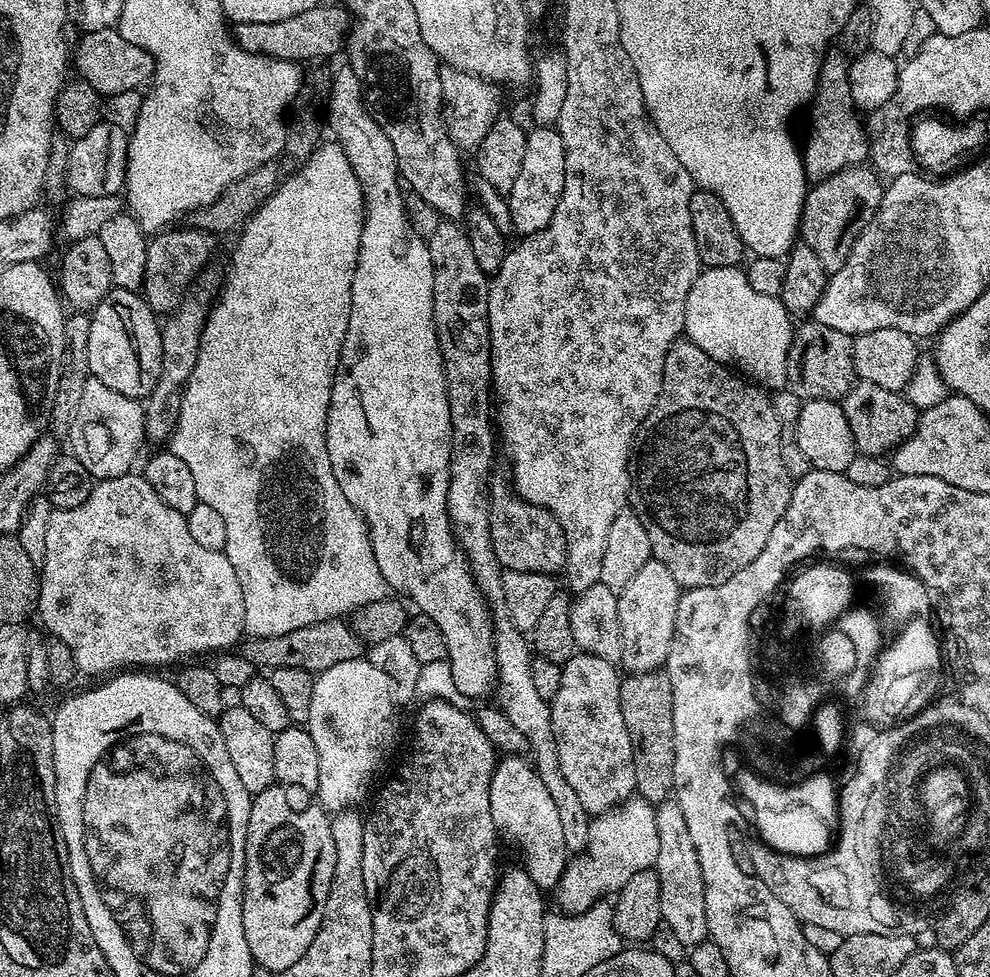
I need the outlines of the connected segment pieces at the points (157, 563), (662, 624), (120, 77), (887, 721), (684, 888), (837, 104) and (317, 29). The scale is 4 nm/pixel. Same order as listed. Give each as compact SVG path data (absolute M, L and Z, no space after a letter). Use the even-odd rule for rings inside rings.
M142 474L93 483L90 498L82 506L53 510L46 525L46 554L38 571L38 620L40 616L48 636L57 636L70 646L76 671L83 675L103 677L113 670L131 669L131 664L152 670L155 664L199 657L199 652L220 654L239 645L240 636L245 635L242 586L230 558L223 551L201 546L190 535L187 515L166 506Z
M653 558L619 592L616 597L622 638L619 663L622 668L624 664L625 673L654 672L667 665L670 642L674 638L674 614L678 614L681 591L670 570Z
M115 27L98 28L83 33L85 36L74 44L74 72L79 79L90 82L101 97L107 98L124 91L143 89L156 75L154 58L142 46L126 42ZM144 84L144 85L143 85Z
M928 616L905 620L899 629L901 632L883 645L870 668L862 695L862 716L877 729L895 728L937 699L936 691L944 676L944 652L940 649L936 628L930 621Z
M665 802L656 808L658 818L658 858L654 870L662 890L662 914L660 919L674 930L680 942L686 946L701 944L709 939L706 926L706 894L702 886L702 866L698 866L698 850L686 830L686 818L679 803Z
M833 46L824 53L816 94L810 101L812 117L808 120L808 137L804 144L802 140L804 173L812 182L825 180L847 168L859 168L870 156L866 124L850 94L849 63L849 57L839 47Z
M324 2L317 3L315 8L302 10L294 18L271 20L270 22L237 23L234 28L234 39L242 50L250 54L262 54L279 60L316 62L319 56L332 56L345 47L350 31L348 9L343 6L331 8Z

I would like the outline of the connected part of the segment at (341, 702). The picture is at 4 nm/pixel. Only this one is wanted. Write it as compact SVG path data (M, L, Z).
M366 658L338 662L330 670L319 673L314 679L314 698L310 702L310 718L306 725L310 738L314 738L314 750L318 750L318 790L314 796L319 807L329 813L345 811L363 798L376 776L376 771L384 764L384 759L396 744L397 705L392 703L392 695L386 682L386 674L378 670Z

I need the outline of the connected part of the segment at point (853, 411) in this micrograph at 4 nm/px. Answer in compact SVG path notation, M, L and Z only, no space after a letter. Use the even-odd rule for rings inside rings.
M860 380L853 384L851 390L844 395L842 403L859 455L884 456L891 453L916 430L918 409L908 401L907 395L882 390L882 386L874 386L874 382Z

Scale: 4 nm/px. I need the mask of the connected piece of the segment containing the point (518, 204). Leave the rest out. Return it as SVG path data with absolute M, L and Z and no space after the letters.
M552 126L533 127L526 138L526 154L518 178L506 193L512 232L518 234L517 237L533 236L538 230L550 226L550 218L554 218L554 210L558 210L558 198L562 198L565 182L566 146L562 146L560 133Z

